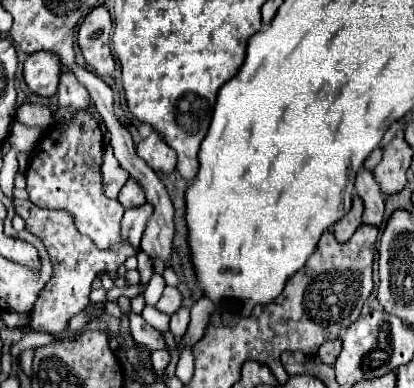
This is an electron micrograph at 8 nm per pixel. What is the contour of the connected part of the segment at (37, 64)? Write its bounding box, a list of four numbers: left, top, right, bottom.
[24,52,60,98]

